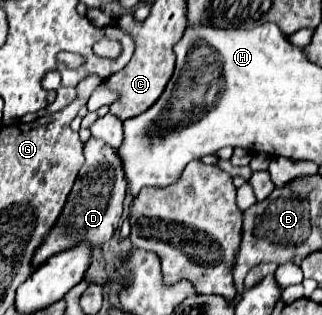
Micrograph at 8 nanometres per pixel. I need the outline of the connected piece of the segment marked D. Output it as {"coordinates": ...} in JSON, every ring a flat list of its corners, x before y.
{"coordinates":[[90,137,84,143,84,155,86,155,86,163,78,173,78,179,62,211,62,217,58,219,58,225,54,225,50,237,42,243,42,247,34,255,34,267,42,265,48,257,60,251,66,251,82,241,90,241,94,247,102,245,118,229,120,215,122,215,122,203,126,197,126,187,128,187,128,181,122,169,122,159,114,147,94,137]]}

